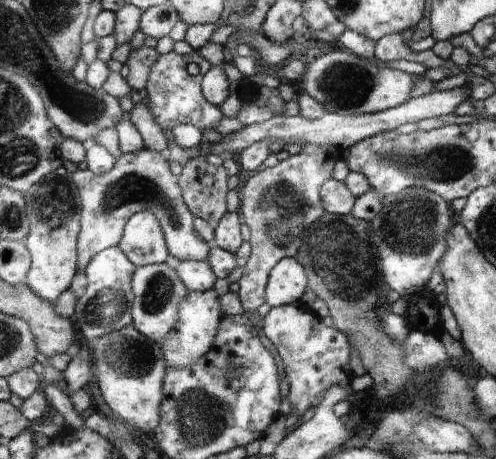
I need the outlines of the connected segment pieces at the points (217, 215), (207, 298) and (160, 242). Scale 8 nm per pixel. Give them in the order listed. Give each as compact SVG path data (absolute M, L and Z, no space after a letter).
M217 153L194 157L184 166L183 173L179 181L183 188L183 196L192 215L204 218L211 223L214 229L218 229L220 222L229 214L228 212L228 192L230 192L230 174L226 170L224 158Z
M215 289L200 293L191 292L187 302L183 305L182 322L166 338L166 344L164 344L168 364L186 366L186 364L192 364L192 362L204 358L212 348L215 348L214 342L222 329L224 318L226 318L226 314L223 310L221 296Z
M140 211L128 222L120 246L136 266L166 263L171 251L160 218L152 211Z

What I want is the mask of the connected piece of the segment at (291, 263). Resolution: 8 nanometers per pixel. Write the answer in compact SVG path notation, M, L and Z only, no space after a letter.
M294 257L284 258L270 272L266 302L271 307L292 305L306 290L306 268Z

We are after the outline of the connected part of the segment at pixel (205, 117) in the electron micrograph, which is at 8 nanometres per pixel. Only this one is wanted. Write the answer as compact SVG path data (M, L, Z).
M196 50L184 56L173 51L168 56L162 55L156 62L145 89L148 106L164 129L174 132L181 125L192 124L202 131L214 132L214 128L224 120L222 108L210 103L203 92L204 78L212 68L214 66Z

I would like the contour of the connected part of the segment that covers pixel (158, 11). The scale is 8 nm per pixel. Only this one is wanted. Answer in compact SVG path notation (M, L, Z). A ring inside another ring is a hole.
M169 2L145 12L141 31L160 40L170 36L180 21L179 11Z

